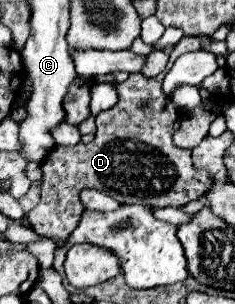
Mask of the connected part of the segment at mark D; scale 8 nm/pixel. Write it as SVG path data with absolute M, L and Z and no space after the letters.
M161 72L155 78L145 78L143 74L131 74L125 82L115 84L119 92L119 102L97 116L97 134L93 142L83 144L79 142L77 146L63 148L55 146L45 162L41 164L43 170L43 180L41 180L41 202L27 214L31 228L45 238L51 238L57 248L65 246L67 238L75 230L81 214L83 214L83 204L79 200L79 192L83 188L95 188L111 198L115 198L119 204L139 204L147 208L165 208L165 206L185 206L193 200L199 200L205 196L211 188L211 176L203 170L197 170L191 160L191 150L179 150L173 146L171 136L179 128L179 114L175 106L171 104L169 98L165 98L161 90L161 78L165 72Z

